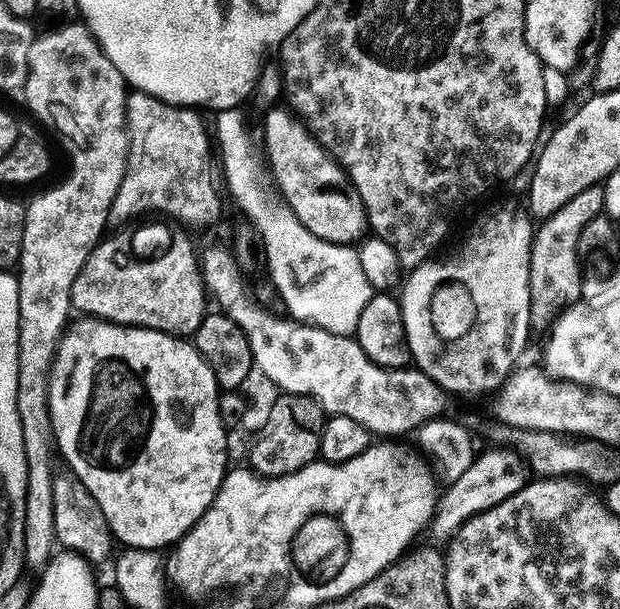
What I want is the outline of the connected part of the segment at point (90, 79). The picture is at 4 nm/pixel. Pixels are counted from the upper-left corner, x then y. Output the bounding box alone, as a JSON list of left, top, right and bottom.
[16,22,130,570]

